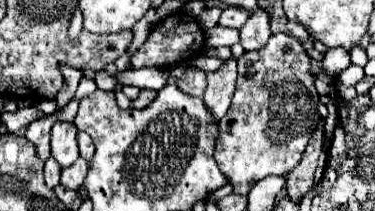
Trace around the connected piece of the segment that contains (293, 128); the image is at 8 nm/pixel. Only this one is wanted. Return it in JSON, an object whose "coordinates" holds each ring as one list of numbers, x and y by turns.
{"coordinates":[[274,34,262,50,246,52,238,60,238,88,232,96,228,114,220,120,220,138,214,152,220,170,228,176,230,184,234,184,236,194,248,194,258,180,270,174,288,174,300,162,310,134,320,122,320,114,316,108,320,96,314,86,310,62,312,58,308,56,302,42,290,34]]}

